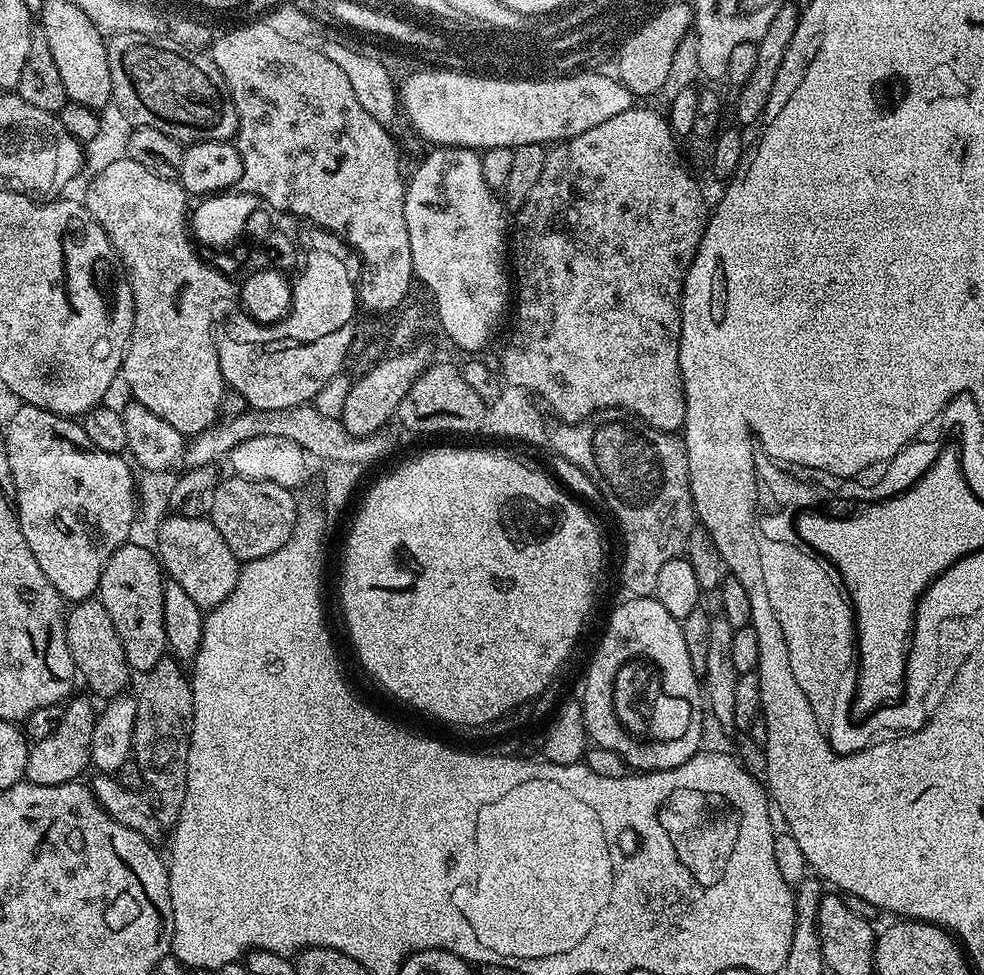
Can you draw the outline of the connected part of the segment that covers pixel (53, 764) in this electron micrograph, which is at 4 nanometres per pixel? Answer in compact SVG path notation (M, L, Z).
M71 697L64 707L62 723L49 738L35 741L27 754L25 781L40 786L64 785L75 783L84 770L91 767L91 746L93 730L97 720L96 708L94 710L89 698Z

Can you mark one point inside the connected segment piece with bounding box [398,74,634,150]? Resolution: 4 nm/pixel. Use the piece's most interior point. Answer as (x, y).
(574, 104)

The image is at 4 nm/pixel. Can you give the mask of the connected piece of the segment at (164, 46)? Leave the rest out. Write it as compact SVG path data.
M133 32L112 36L107 41L107 45L112 100L120 107L121 114L129 120L129 125L162 130L162 134L170 134L170 138L179 140L185 146L197 144L203 140L231 141L235 137L238 126L236 107L228 92L226 78L222 78L211 55L186 50L182 46L173 44L168 38L157 38Z

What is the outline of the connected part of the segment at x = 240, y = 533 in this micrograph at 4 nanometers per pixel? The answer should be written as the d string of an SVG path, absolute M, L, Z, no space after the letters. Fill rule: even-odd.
M235 474L229 475L229 477L229 480L221 479L210 493L212 525L216 527L218 534L222 534L222 538L226 538L226 546L230 546L236 559L241 562L266 558L266 554L274 554L274 550L278 550L278 546L282 546L282 542L286 542L286 538L290 538L296 525L298 500L293 489L274 486L274 482L243 480L242 477Z

